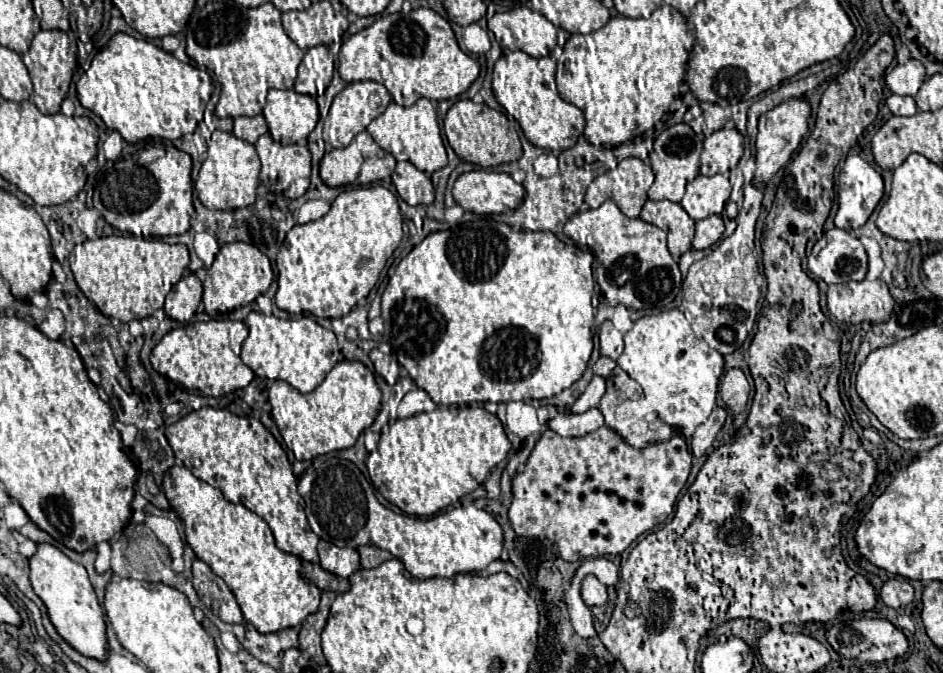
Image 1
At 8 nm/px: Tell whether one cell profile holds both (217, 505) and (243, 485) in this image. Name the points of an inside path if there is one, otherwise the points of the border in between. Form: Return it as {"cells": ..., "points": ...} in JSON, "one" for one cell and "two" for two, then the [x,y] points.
{"cells":"two","points":[[204,481],[215,488],[219,488],[229,502],[233,502],[233,504],[243,503],[243,506],[254,512]]}

